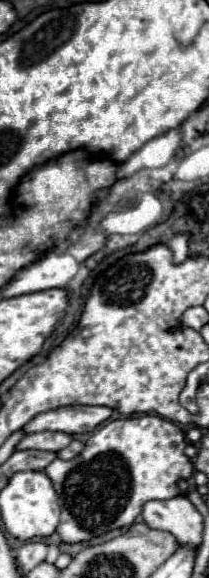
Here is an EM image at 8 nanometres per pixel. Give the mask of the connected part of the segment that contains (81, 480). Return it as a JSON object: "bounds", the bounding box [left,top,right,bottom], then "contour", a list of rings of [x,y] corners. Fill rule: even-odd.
{"bounds":[45,414,193,544],"contour":[[[145,414],[137,418],[119,418],[107,422],[89,436],[83,452],[77,458],[53,460],[45,468],[45,474],[51,478],[61,504],[61,522],[57,526],[61,540],[67,544],[85,542],[109,530],[131,526],[135,518],[141,514],[145,502],[169,500],[179,496],[181,490],[177,488],[177,480],[179,478],[187,480],[193,474],[193,462],[183,452],[185,446],[187,446],[185,432],[175,422],[165,420],[161,416]]]}

